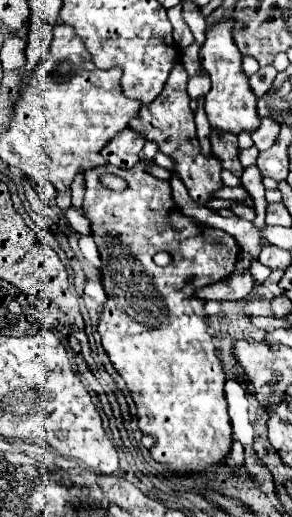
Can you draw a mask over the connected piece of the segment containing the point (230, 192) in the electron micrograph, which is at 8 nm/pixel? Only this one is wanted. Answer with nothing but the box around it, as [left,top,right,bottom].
[214,186,251,202]

